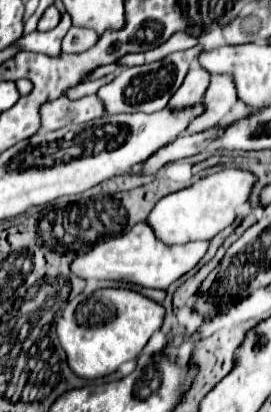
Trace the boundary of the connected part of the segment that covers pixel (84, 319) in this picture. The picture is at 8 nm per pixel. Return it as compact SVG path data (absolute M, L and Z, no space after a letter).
M104 288L96 290L94 294L78 294L74 300L68 300L60 316L56 316L56 336L60 346L66 352L66 360L70 370L80 378L102 378L120 368L120 364L136 360L150 336L162 328L164 322L164 306L126 288Z

